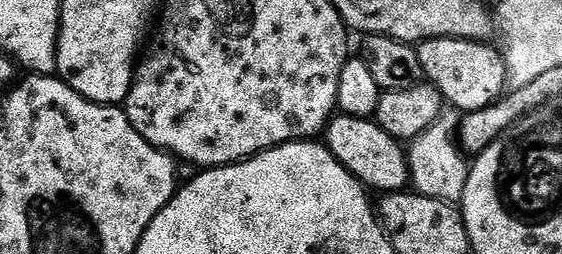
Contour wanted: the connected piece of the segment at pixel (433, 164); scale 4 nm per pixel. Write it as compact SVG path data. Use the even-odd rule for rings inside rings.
M444 112L425 132L410 139L406 147L407 167L411 170L410 185L414 193L424 194L433 200L452 204L462 203L469 173L469 162L459 149L457 131L460 119L454 113ZM454 116L456 118L454 118ZM411 146L411 147L410 147Z

